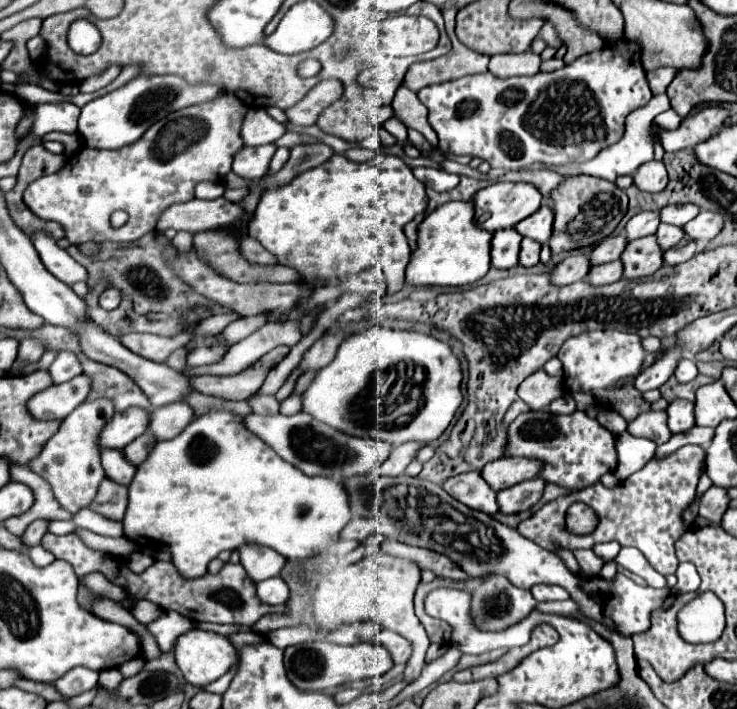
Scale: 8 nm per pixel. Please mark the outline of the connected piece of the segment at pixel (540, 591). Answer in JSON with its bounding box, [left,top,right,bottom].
[531,583,569,601]

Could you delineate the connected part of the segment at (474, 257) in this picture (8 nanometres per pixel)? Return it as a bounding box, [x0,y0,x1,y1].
[405,201,491,287]

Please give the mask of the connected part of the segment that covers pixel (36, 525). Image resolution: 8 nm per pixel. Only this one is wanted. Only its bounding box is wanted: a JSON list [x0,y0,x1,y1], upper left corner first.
[23,519,49,547]

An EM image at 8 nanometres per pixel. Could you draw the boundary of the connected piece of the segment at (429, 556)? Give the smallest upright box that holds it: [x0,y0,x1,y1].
[379,541,467,579]

